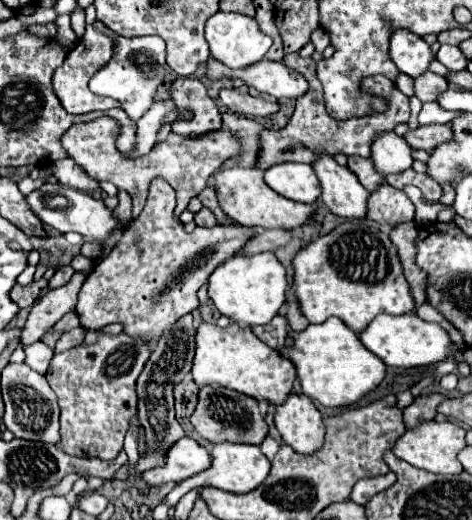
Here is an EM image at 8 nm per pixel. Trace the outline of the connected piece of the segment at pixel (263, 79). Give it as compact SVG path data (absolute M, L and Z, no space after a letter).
M213 58L207 60L207 70L209 78L217 80L221 76L231 76L231 78L241 78L247 86L253 86L257 92L271 94L273 98L299 98L309 90L309 84L305 76L295 72L293 68L285 66L283 62L271 62L271 60L261 60L253 64L253 68L243 68L241 72L229 72L229 68L221 68Z

